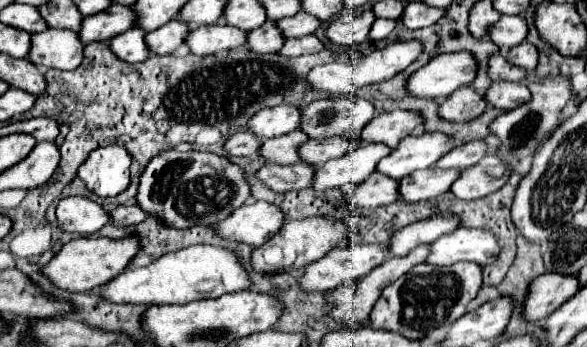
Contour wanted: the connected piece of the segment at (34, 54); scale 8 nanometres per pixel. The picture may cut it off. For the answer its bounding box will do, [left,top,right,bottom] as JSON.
[27,29,83,71]

